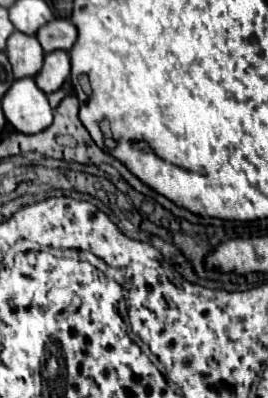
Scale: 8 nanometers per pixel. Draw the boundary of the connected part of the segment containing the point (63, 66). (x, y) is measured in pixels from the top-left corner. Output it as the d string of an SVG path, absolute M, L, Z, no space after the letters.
M51 51L45 55L41 71L35 75L35 83L41 91L53 93L63 85L69 73L71 73L71 59L67 51Z

